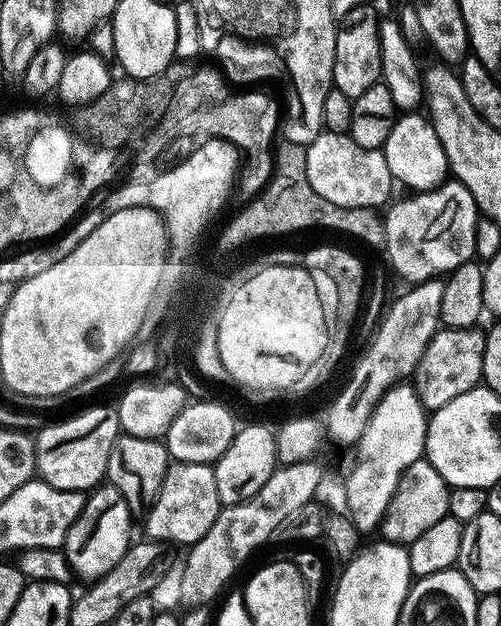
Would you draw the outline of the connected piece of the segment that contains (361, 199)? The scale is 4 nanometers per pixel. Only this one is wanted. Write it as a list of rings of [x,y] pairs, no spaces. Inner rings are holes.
[[[322,132],[305,147],[305,155],[307,180],[311,180],[311,188],[315,188],[323,200],[331,200],[331,204],[339,204],[343,208],[381,208],[394,197],[395,179],[384,153],[359,148],[348,134]]]

